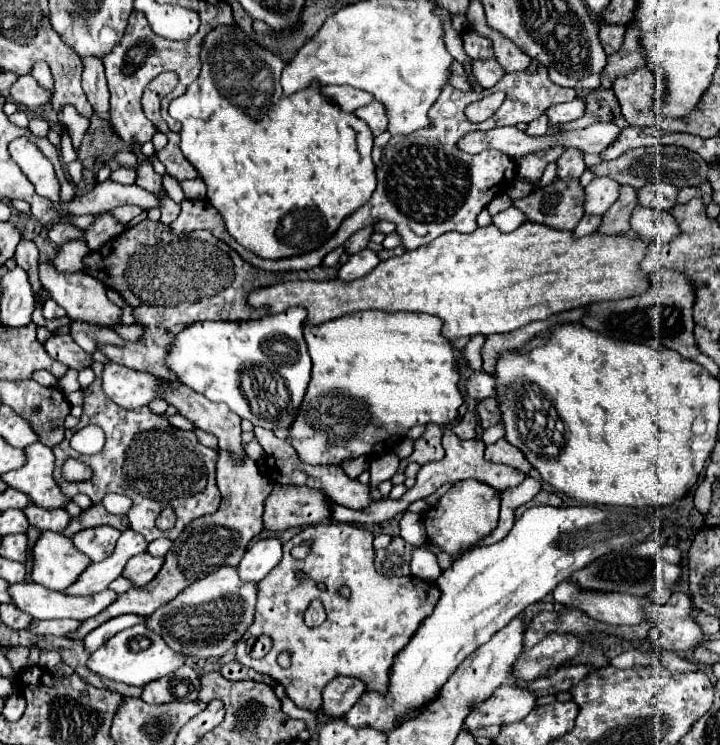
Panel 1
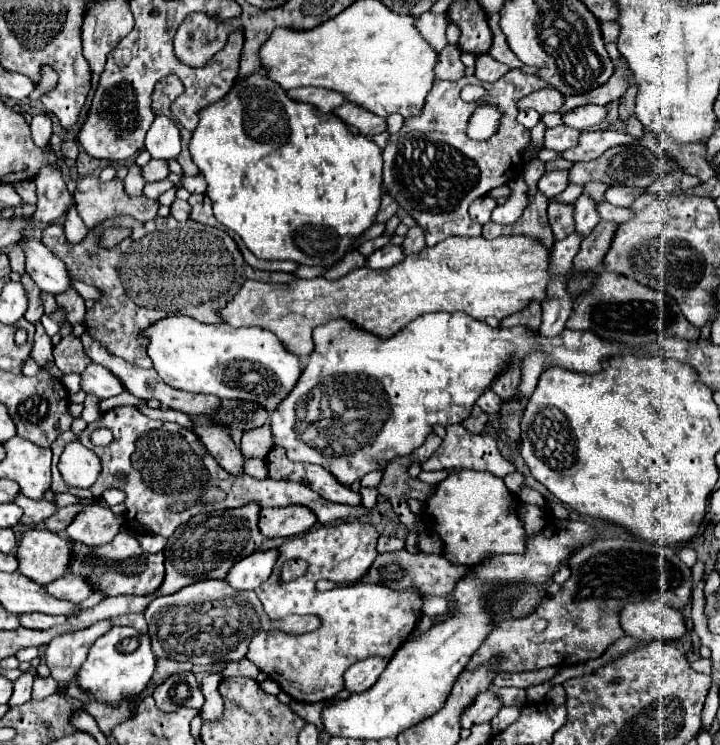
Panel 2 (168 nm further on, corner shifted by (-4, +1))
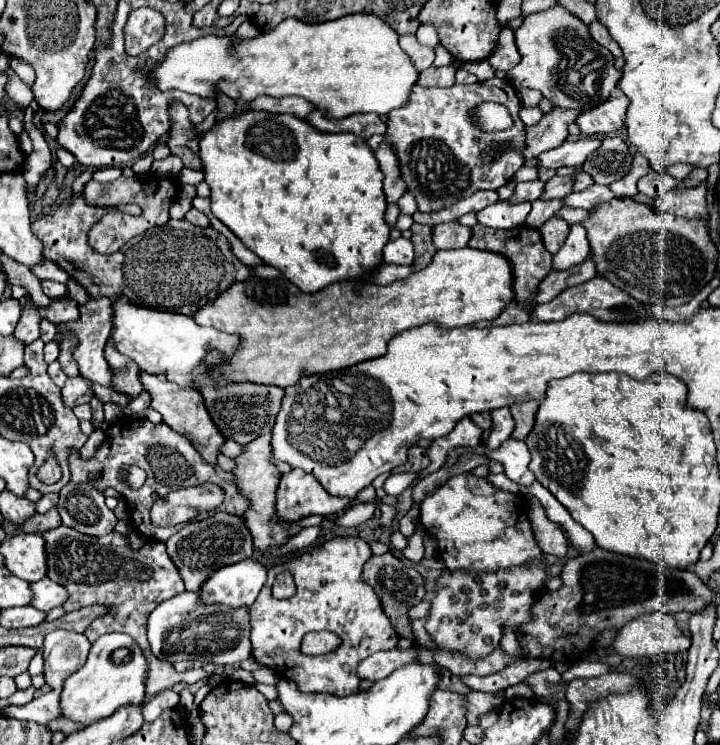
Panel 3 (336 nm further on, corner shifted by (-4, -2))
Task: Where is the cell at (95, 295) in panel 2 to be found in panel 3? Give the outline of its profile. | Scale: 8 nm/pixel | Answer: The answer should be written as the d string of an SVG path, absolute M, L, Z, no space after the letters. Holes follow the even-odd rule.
M43 260L43 262L39 262L39 266L33 266L33 274L37 276L37 278L49 278L49 280L57 280L57 282L61 282L61 284L65 284L67 282L67 278L65 278L65 270L59 270L53 262L47 262L47 260Z

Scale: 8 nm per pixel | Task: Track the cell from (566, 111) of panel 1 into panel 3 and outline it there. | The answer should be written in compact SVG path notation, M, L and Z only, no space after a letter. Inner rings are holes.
M617 94L615 98L607 100L605 104L579 114L577 124L581 128L581 134L607 136L607 134L623 128L627 106L629 106L629 98L623 94Z

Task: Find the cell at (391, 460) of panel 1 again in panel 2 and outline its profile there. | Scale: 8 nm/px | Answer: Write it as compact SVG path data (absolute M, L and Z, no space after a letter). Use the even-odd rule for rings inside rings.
M361 487L359 492L362 496L361 505L363 505L363 507L371 509L377 503L379 497L379 491L377 491L377 487Z

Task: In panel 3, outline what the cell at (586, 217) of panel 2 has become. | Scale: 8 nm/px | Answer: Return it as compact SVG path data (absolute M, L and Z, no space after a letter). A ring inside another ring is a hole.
M573 224L563 248L557 254L553 254L553 270L569 270L577 266L589 256L589 252L591 250L585 228L581 224Z

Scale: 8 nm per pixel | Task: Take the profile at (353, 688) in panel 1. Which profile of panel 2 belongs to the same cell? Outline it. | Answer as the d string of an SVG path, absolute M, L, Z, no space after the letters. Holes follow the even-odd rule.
M381 657L357 661L355 665L351 665L345 671L345 689L349 693L363 693L365 689L371 689L373 683L383 673L385 665L387 665L387 661L383 661Z

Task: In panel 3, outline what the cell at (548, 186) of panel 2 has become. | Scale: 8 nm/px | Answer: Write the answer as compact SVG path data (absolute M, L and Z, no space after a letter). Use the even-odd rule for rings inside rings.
M541 180L535 182L521 182L515 186L515 192L507 198L507 202L511 204L519 204L519 202L533 202L543 194L545 184Z

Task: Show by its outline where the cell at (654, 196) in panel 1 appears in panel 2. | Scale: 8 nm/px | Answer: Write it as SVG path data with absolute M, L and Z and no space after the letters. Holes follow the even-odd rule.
M613 185L607 193L605 193L605 199L617 207L631 207L631 203L643 195L645 189L641 187L625 187L625 185Z

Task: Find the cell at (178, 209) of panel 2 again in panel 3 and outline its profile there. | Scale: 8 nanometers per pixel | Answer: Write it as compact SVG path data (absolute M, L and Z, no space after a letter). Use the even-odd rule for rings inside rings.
M191 208L191 210L185 214L185 220L189 220L189 222L195 224L195 226L201 226L201 228L207 228L207 226L209 226L209 218L207 218L203 212L195 210L195 208Z

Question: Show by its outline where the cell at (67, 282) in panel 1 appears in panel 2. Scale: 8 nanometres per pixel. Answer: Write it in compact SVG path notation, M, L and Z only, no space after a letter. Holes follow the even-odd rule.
M27 239L25 255L25 269L41 291L61 295L73 287L73 279L67 267L63 267L63 263L41 241Z

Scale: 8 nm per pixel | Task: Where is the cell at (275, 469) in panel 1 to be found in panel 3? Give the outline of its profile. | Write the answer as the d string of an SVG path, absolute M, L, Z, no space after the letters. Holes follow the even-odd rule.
M299 468L281 476L277 488L277 522L293 522L309 514L329 516L351 506L347 498L329 496L315 476Z

